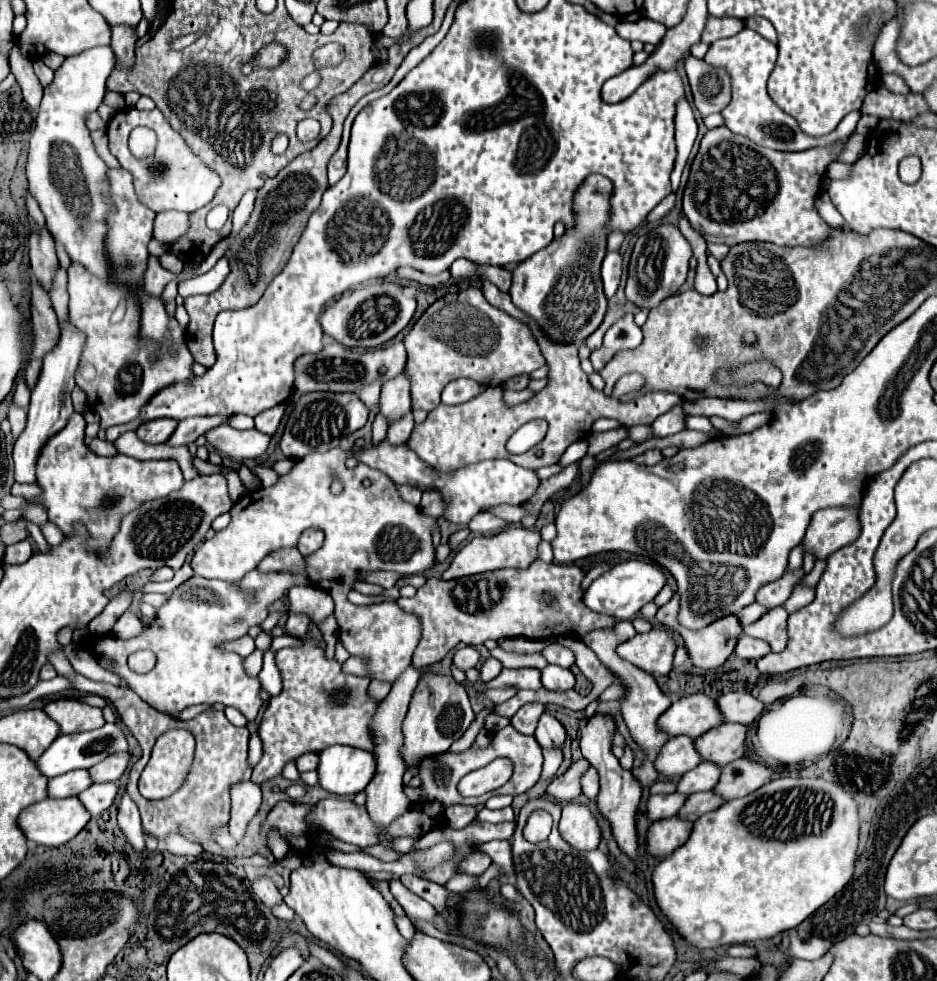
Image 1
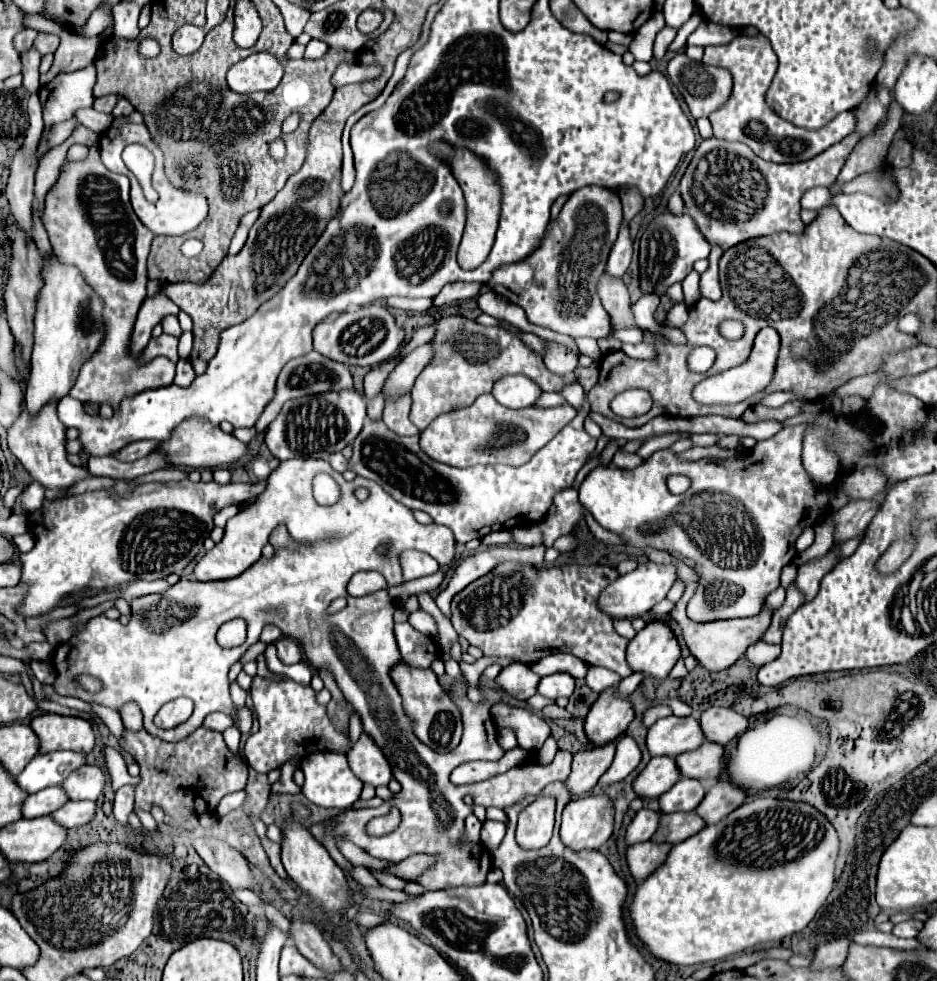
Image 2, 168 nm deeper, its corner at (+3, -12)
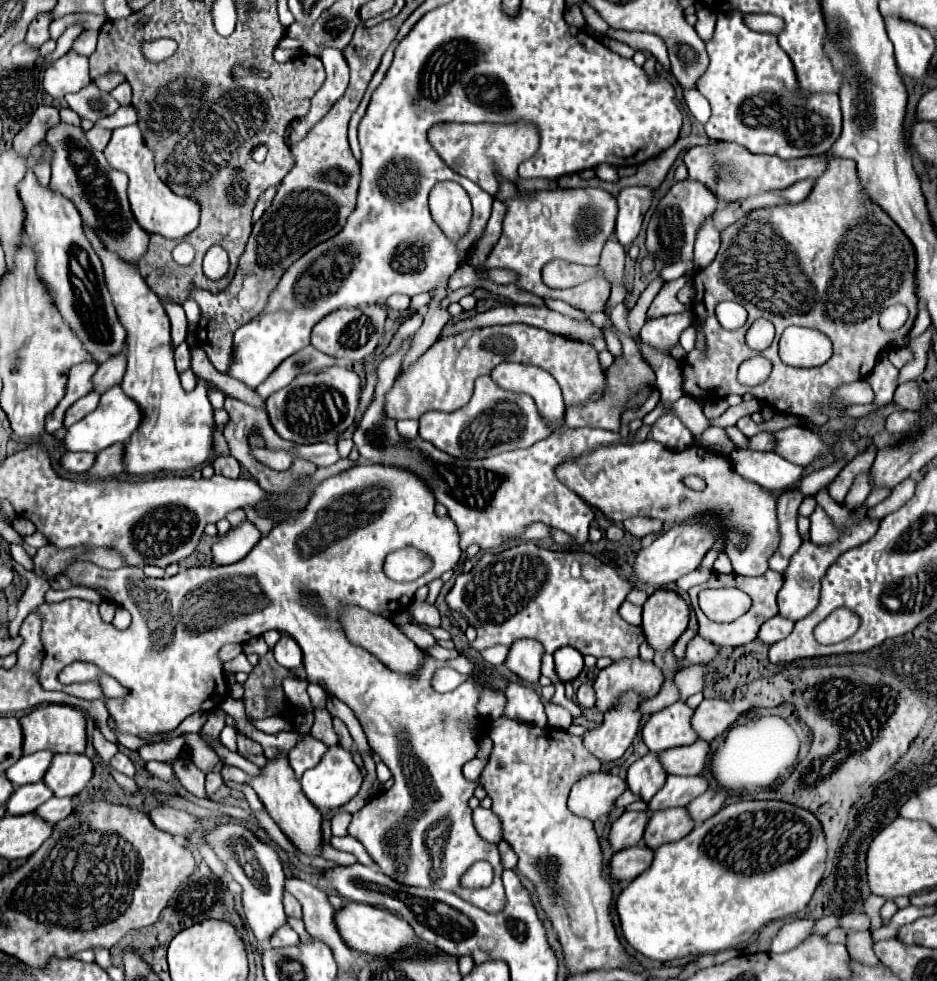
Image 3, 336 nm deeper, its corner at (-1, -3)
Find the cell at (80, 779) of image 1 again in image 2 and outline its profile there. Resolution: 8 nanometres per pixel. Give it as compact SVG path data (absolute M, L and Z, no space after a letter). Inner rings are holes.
M46 787L44 791L38 791L26 797L26 801L22 803L22 817L34 819L34 817L50 815L52 811L62 807L66 801L68 797L60 787Z

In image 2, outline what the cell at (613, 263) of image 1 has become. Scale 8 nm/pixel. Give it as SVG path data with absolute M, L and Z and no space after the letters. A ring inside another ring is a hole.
M622 221L620 225L620 233L618 239L610 251L610 259L606 265L606 271L614 277L622 277L628 271L630 265L630 257L632 257L632 239L630 239L630 227L626 221Z

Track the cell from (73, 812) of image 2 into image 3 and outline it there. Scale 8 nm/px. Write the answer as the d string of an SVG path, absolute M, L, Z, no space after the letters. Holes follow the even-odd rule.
M50 798L48 802L44 802L42 806L36 808L36 814L42 816L50 824L56 824L56 822L64 820L72 812L74 812L72 798Z

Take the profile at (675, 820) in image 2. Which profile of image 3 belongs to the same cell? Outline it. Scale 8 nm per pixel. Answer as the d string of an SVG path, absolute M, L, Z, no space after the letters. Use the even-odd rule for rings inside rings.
M666 808L656 810L646 826L644 844L650 848L658 848L666 842L674 842L684 838L694 830L694 820L686 808Z

